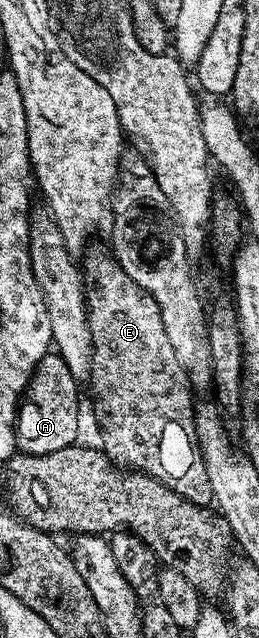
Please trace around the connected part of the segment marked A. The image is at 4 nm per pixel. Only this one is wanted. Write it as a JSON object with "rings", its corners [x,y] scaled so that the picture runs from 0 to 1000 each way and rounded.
{"rings":[[[220,552],[174,555],[154,571],[131,578],[131,591],[100,608],[81,625],[62,657],[62,699],[89,712],[181,712],[232,708],[232,702],[263,702],[305,691],[301,687],[301,608],[305,597],[290,596],[263,580],[259,571]]]}

